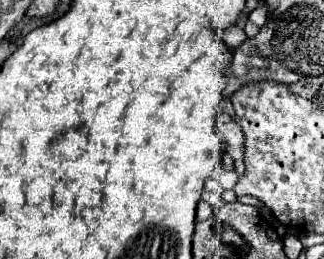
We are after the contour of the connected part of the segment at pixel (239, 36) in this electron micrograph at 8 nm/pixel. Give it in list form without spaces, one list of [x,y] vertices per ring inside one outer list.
[[[241,27],[223,29],[223,31],[219,33],[219,37],[221,37],[221,41],[223,41],[227,47],[237,47],[239,43],[247,41],[247,35],[245,35],[245,31],[243,31]]]

